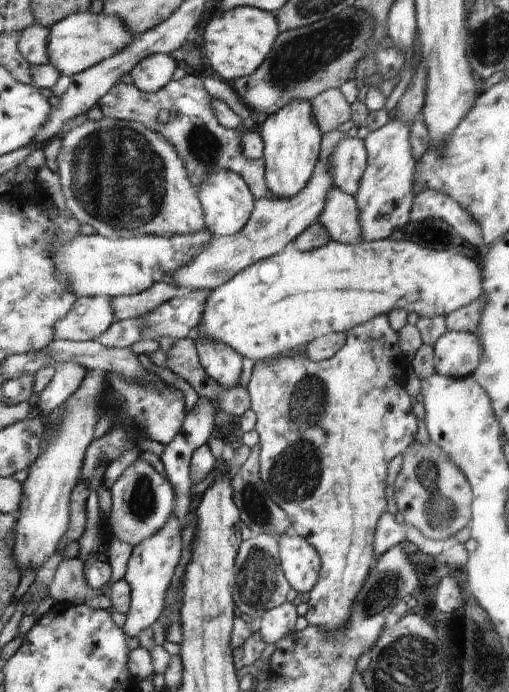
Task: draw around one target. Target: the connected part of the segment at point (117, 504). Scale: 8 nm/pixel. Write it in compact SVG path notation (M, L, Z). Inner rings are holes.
M142 458L128 466L111 486L112 510L108 514L107 529L118 540L135 547L142 540L156 535L169 522L176 506L176 490L167 478L156 472L154 467Z

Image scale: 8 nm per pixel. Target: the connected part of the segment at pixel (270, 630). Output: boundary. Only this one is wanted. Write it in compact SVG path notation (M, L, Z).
M286 601L286 604L266 611L263 618L256 622L256 630L262 635L266 645L272 644L295 630L297 618L296 607Z

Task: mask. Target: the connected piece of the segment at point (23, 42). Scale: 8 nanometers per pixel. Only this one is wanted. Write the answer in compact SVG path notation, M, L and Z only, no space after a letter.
M38 22L22 30L18 38L18 50L30 65L50 64L48 60L49 29Z

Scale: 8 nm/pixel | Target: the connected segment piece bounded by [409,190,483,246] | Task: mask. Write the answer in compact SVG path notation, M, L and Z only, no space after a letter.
M423 190L414 196L409 221L422 222L428 218L440 220L442 224L448 222L472 246L482 246L483 244L480 226L476 226L472 216L462 206L442 192Z

